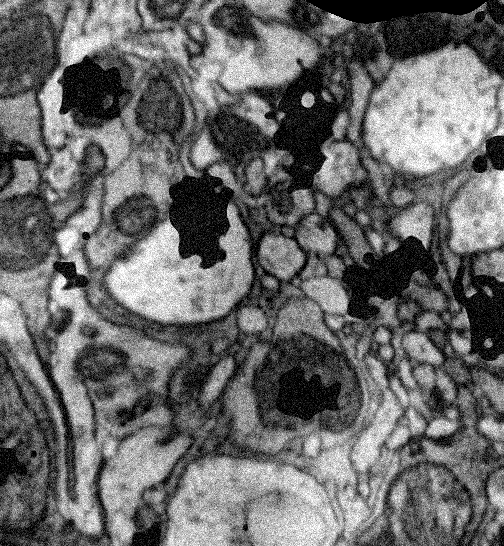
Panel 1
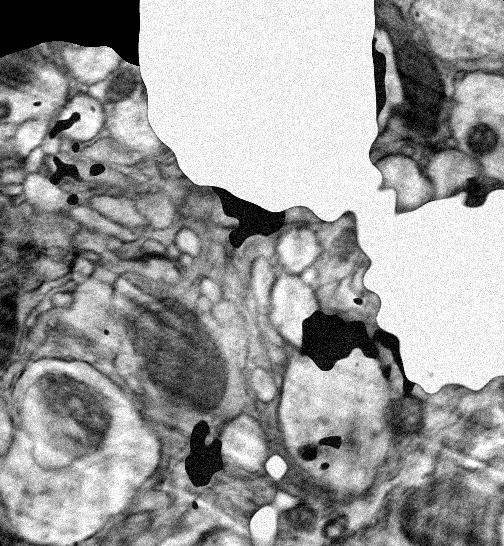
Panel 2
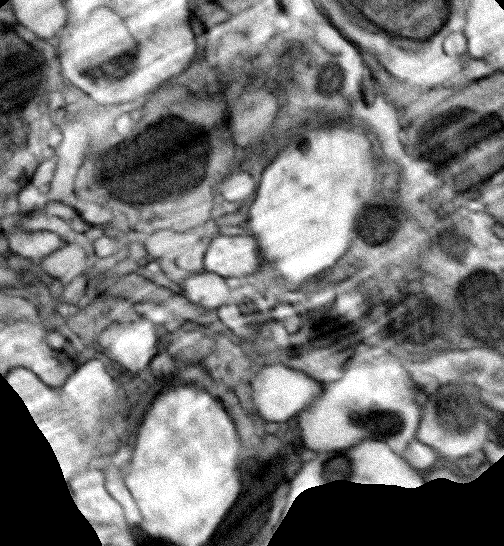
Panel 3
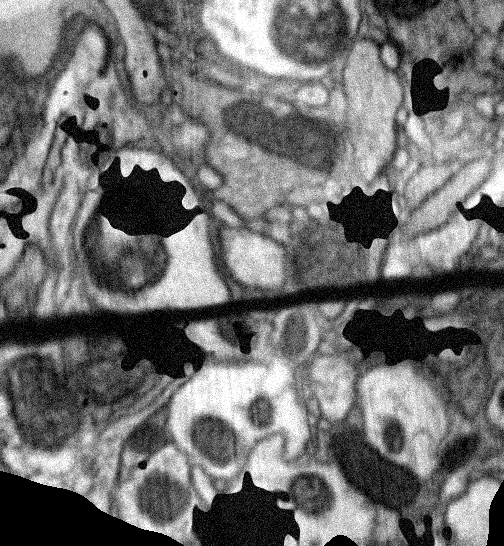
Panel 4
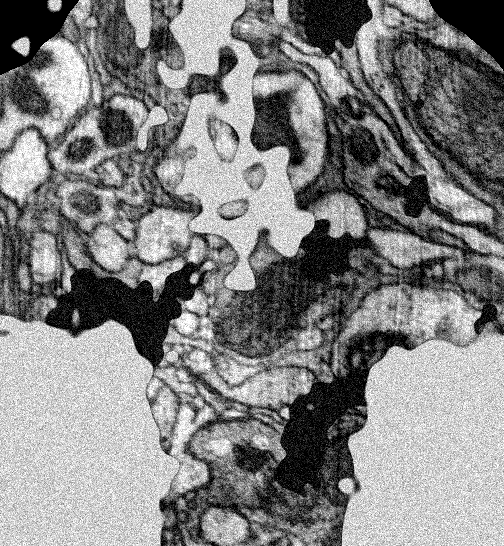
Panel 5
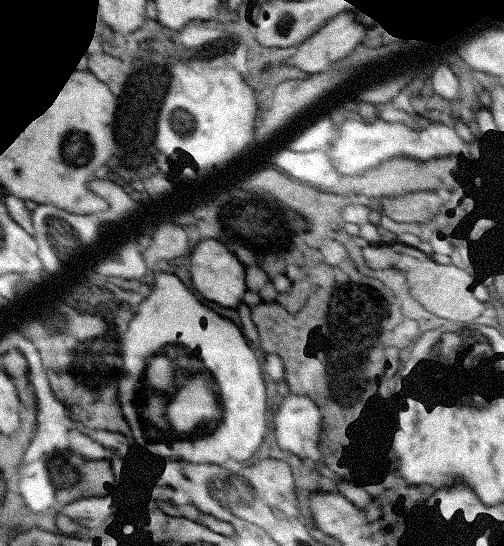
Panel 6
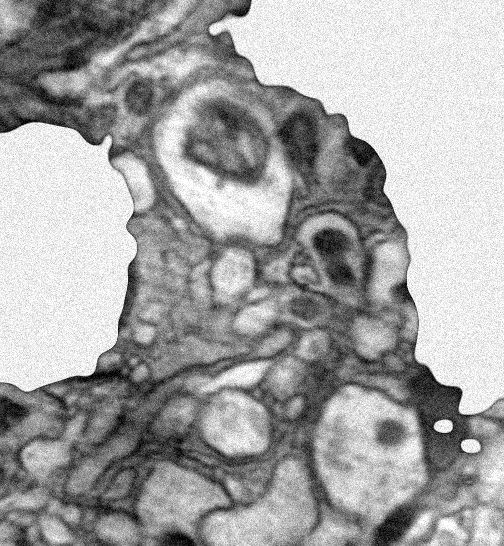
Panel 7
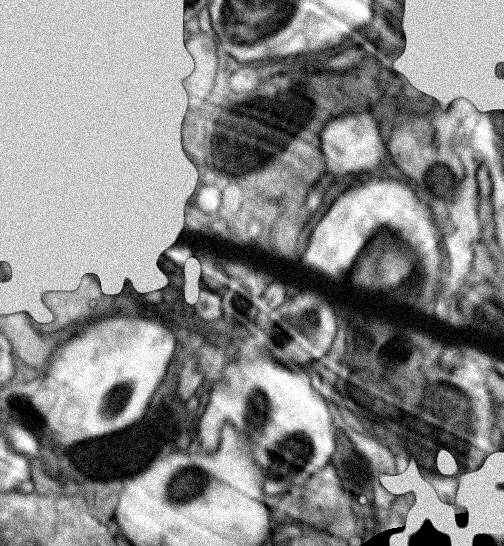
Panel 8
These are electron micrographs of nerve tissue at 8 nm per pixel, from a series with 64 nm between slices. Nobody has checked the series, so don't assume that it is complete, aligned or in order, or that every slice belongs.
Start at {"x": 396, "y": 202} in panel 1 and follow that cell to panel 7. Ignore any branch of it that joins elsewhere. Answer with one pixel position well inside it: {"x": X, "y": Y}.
{"x": 295, "y": 409}

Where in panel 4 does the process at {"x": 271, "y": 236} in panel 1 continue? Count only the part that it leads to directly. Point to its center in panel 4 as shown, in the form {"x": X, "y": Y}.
{"x": 253, "y": 260}

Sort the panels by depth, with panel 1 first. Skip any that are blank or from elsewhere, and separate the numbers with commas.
1, 3, 2, 5, 7, 8, 6, 4

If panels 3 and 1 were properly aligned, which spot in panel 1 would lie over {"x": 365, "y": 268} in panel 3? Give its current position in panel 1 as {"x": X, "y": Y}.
{"x": 165, "y": 178}

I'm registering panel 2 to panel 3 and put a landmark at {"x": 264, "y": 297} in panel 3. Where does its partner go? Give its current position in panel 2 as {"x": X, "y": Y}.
{"x": 339, "y": 282}

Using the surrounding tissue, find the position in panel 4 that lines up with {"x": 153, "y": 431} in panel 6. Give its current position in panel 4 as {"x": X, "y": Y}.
{"x": 91, "y": 240}

